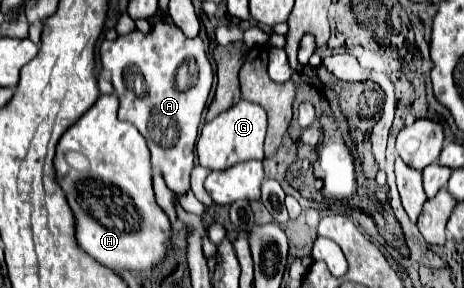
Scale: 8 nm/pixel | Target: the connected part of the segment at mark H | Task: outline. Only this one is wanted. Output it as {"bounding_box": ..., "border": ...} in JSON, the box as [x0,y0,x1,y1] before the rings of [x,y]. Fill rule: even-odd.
{"bounding_box":[55,94,173,272],"border":[[[103,94],[95,106],[63,134],[55,154],[55,170],[77,218],[79,246],[107,268],[149,272],[159,268],[173,250],[173,228],[155,200],[147,142],[133,124],[117,120],[117,110],[117,96]],[[101,138],[109,144],[107,152]],[[67,152],[83,154],[89,162],[89,172],[71,168],[65,160]]]}

